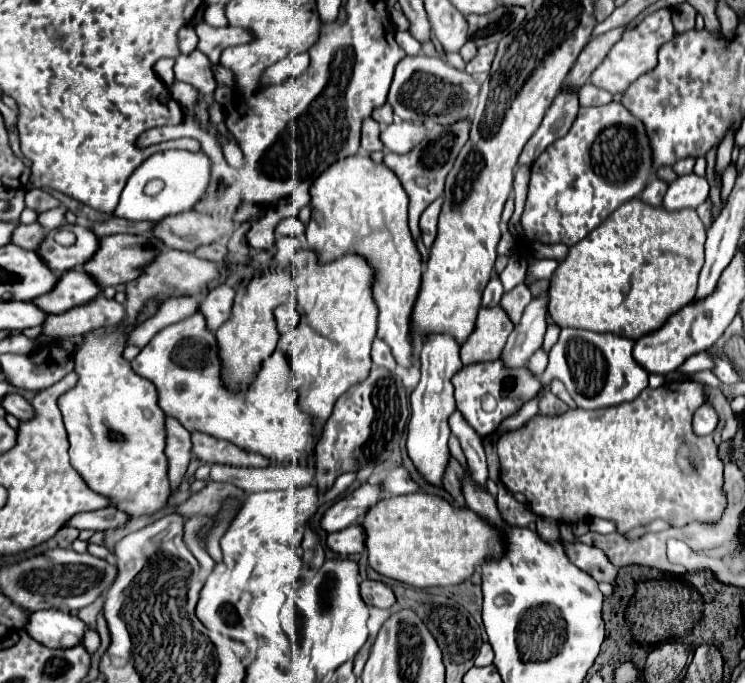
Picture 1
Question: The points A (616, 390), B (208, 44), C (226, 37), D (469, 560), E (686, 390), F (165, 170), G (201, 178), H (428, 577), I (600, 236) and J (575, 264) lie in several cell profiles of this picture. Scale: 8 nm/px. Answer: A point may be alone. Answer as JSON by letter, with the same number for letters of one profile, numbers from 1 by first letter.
{"A":1,"B":2,"C":2,"D":3,"E":4,"F":5,"G":5,"H":3,"I":6,"J":6}

